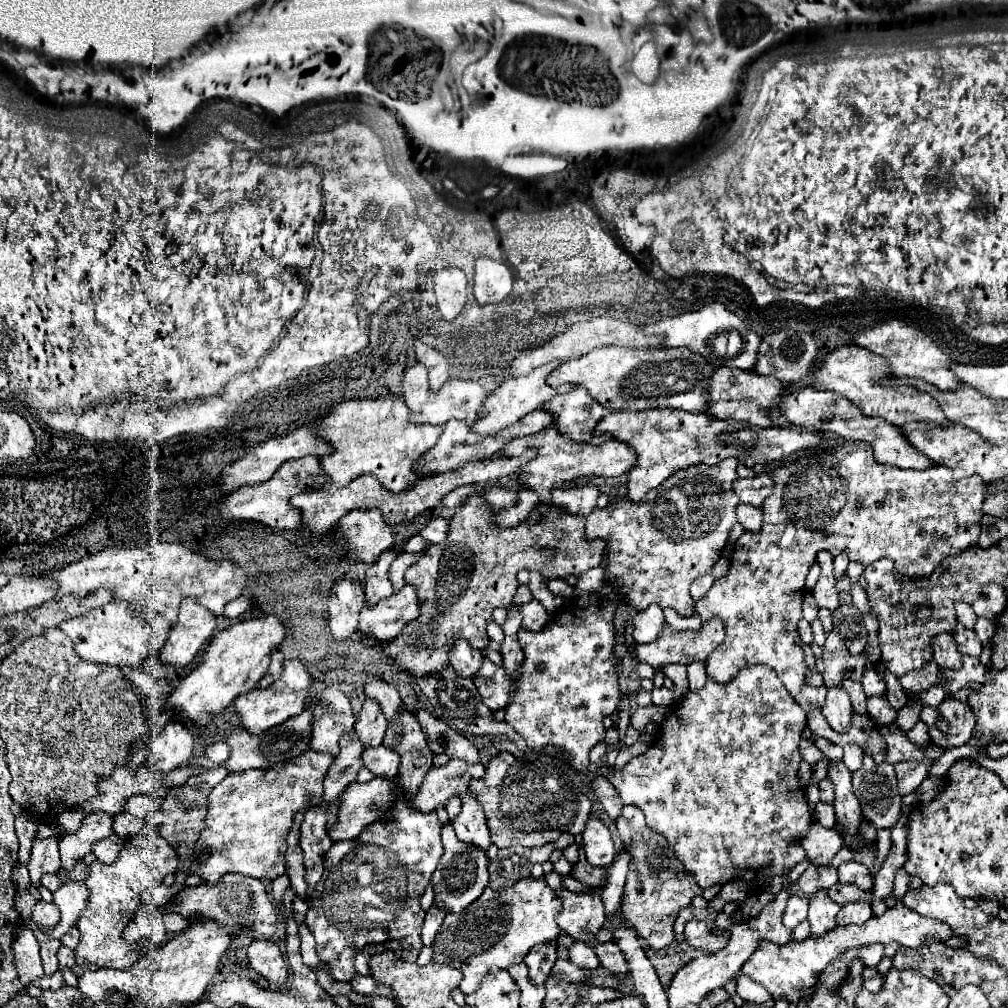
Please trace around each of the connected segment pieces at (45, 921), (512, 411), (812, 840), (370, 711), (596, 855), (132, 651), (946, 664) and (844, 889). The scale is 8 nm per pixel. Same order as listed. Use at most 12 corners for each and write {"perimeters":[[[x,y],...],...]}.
{"perimeters":[[[38,902],[32,922],[40,928],[54,928],[60,910],[54,902]],[[562,362],[508,378],[488,396],[472,430],[494,434],[560,392],[548,374]],[[812,824],[800,840],[812,864],[830,864],[844,846],[832,828]],[[368,698],[354,730],[364,746],[380,746],[388,720]],[[590,818],[582,832],[586,860],[608,868],[616,856],[608,826]],[[120,600],[60,624],[88,662],[138,668],[146,618]],[[950,634],[934,638],[940,670],[958,670],[962,660]],[[834,884],[828,888],[832,902],[872,902],[872,892],[862,892],[854,884]]]}

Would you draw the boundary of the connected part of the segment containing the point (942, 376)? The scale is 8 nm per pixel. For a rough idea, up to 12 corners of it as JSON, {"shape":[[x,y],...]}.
{"shape":[[900,322],[856,334],[898,378],[942,392],[964,386],[931,337]]}

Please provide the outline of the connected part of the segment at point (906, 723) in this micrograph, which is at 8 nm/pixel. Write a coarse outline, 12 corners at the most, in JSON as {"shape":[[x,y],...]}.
{"shape":[[910,700],[898,710],[896,726],[908,732],[918,720],[924,704]]}

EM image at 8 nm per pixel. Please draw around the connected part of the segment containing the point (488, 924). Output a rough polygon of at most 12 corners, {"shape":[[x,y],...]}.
{"shape":[[544,878],[484,888],[448,912],[434,962],[460,990],[556,940],[562,900]]}

